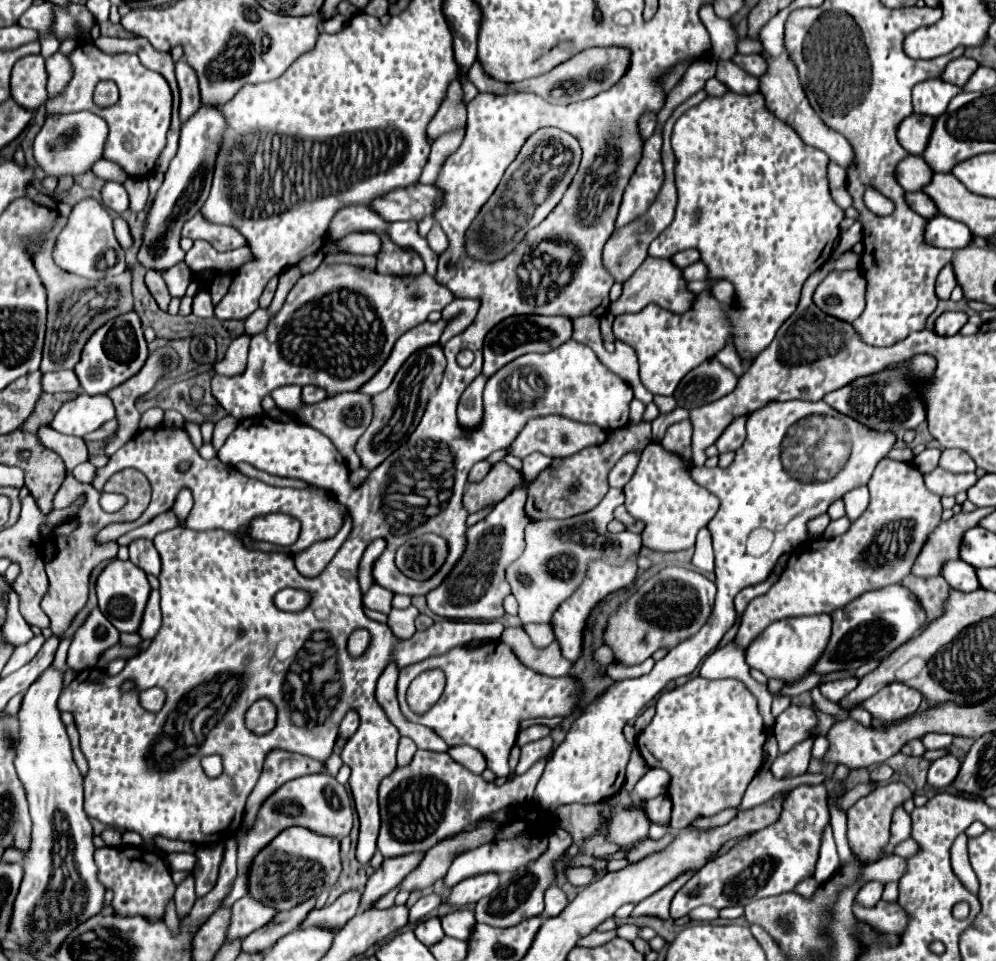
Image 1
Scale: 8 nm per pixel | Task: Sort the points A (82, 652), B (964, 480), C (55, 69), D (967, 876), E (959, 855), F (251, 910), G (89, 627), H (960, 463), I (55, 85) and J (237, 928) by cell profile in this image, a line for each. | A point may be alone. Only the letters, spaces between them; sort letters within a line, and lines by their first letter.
A G
B
C I
D E
F J
H

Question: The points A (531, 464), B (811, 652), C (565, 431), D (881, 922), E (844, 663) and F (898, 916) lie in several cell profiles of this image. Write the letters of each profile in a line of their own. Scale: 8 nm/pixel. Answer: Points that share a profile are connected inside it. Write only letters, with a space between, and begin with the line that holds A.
A
B
C
D F
E

